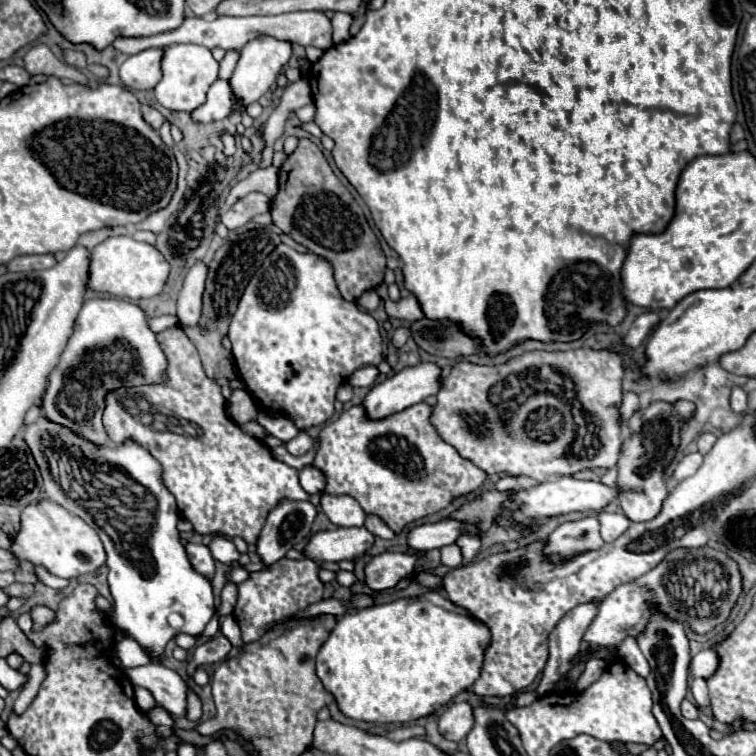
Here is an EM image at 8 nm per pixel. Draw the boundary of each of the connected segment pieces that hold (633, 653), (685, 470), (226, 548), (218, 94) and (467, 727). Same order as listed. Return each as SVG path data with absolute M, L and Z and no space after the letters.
M631 635L625 637L617 649L619 649L619 651L617 651L619 657L621 657L633 671L637 671L637 673L643 675L643 677L649 675L649 671L651 671L651 669L649 669L649 663L647 663L645 655L641 653L641 649L639 649L635 637L631 637Z
M689 453L689 455L685 455L683 461L677 465L677 469L673 473L673 481L679 483L679 481L691 477L701 467L701 463L703 463L703 455L701 453Z
M215 535L209 543L209 549L211 549L211 555L215 561L221 561L225 565L231 565L233 561L239 559L239 551L235 549L235 545L223 537L223 535Z
M217 79L207 91L207 101L191 111L191 119L195 123L211 123L225 119L231 115L231 103L231 89L227 87L227 81Z
M467 701L451 703L439 717L439 731L451 741L461 741L473 727L473 707Z

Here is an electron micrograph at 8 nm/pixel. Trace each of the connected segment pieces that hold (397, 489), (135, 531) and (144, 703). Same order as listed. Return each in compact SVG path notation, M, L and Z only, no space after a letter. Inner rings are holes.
M417 403L383 419L369 419L363 405L353 405L319 433L321 447L313 465L327 477L327 493L351 495L365 513L381 517L395 533L407 523L435 513L451 499L481 487L487 473L463 459L431 425L431 405Z
M45 415L25 425L23 439L41 471L45 495L73 515L79 515L103 541L109 567L107 581L115 607L115 627L139 641L153 659L163 653L167 641L175 635L201 635L215 615L213 591L209 579L191 567L185 547L181 545L175 497L163 485L159 461L133 439L125 439L121 445L95 445L71 429L49 421ZM43 431L57 433L67 447L73 449L73 457L95 463L95 483L71 483L71 487L63 491L63 487L51 479L47 459L43 459L43 449L39 447L39 435Z
M135 689L135 703L137 703L137 707L139 707L141 711L145 711L145 713L157 705L155 699L153 699L153 695L151 695L147 689Z

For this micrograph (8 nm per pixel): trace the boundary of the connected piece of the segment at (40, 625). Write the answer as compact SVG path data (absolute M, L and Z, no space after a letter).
M35 605L29 613L33 619L33 631L41 631L55 621L55 611L49 609L47 605Z

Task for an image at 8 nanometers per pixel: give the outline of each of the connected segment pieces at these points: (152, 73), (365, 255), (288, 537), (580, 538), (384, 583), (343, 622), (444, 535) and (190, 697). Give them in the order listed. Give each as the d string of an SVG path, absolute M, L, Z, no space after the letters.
M147 49L137 55L131 55L119 67L119 77L123 85L131 91L153 89L161 79L161 71L159 71L161 55L163 55L163 49Z
M299 139L295 153L281 165L279 193L271 203L271 215L283 233L291 235L307 251L315 251L333 263L337 287L347 301L357 301L363 291L375 289L383 281L385 255L363 209L331 171L325 155L313 141Z
M283 499L267 517L267 523L257 541L257 553L265 565L285 557L293 543L303 541L315 519L315 505L309 501Z
M585 517L579 521L559 525L543 543L543 555L549 563L565 563L573 557L599 549L603 539L599 535L597 517Z
M383 553L371 559L365 567L365 581L371 589L395 587L399 579L411 577L418 555L407 553Z
M427 591L419 597L403 597L403 599L397 599L397 601L391 601L391 603L383 603L383 605L375 605L375 607L367 607L363 611L357 611L357 613L347 613L343 615L335 629L331 631L331 635L327 637L327 641L323 643L323 647L319 649L319 655L317 655L317 675L319 679L323 681L323 685L327 687L327 691L331 691L337 699L337 705L339 709L351 717L351 719L359 719L359 721L369 721L369 723L405 723L405 721L411 721L411 719L419 719L419 717L427 717L435 711L439 711L441 707L445 707L455 695L459 695L461 691L469 689L475 679L479 677L481 673L481 667L483 667L483 653L485 649L489 647L491 643L491 631L481 623L477 621L469 611L465 611L463 607L451 603L447 597L443 597L441 593L435 593L435 591Z
M445 519L439 523L427 523L413 527L407 533L407 545L415 551L431 551L431 549L441 549L445 545L451 545L457 541L457 537L463 533L463 529L469 529L473 533L479 533L475 525L465 525L461 521Z
M189 688L187 694L187 718L197 723L202 717L202 704L198 695Z

